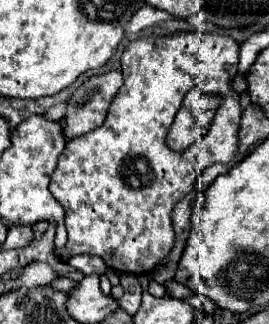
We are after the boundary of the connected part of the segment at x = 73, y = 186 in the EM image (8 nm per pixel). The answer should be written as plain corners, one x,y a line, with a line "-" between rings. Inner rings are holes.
176,32
164,38
150,36
128,44
120,58
124,84
110,104
106,122
94,132
70,140
58,158
56,170
52,172
50,192
64,208
64,224
68,230
66,246
54,250
56,258
68,260
76,254
94,254
116,272
150,274
168,256
174,246
174,228
170,222
172,204
192,192
194,182
204,168
216,162
234,164
242,116
240,96
232,90
232,78
238,74
238,50
240,44
234,38
204,32
-
194,86
200,86
210,94
218,94
222,104
216,110
212,128
206,136
184,152
172,152
166,148
166,134
174,122
182,98

